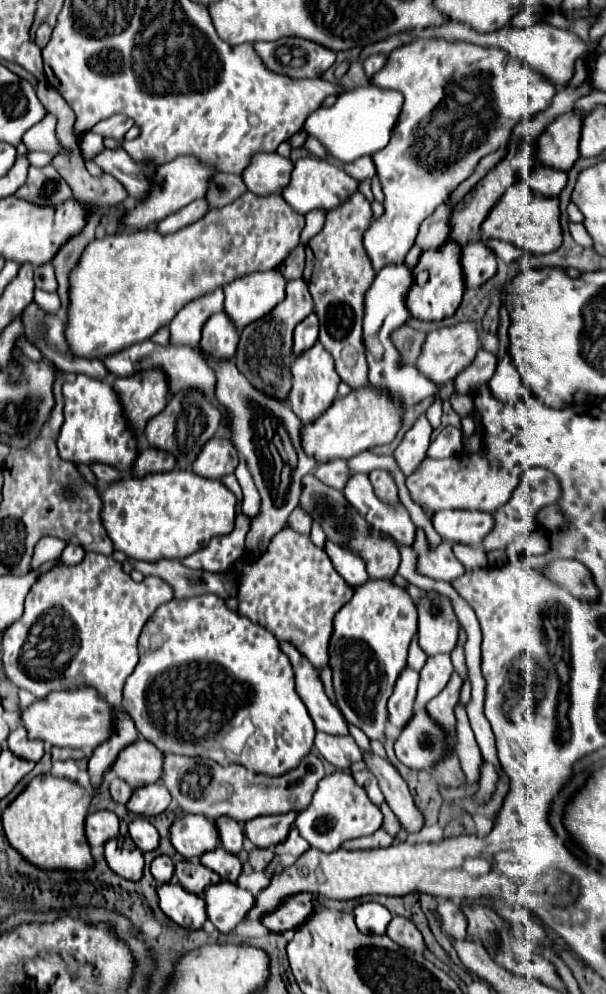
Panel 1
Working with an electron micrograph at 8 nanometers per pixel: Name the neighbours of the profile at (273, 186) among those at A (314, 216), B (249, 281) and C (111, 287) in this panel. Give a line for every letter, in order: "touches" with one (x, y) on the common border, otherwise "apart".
A: apart
B: apart
C: touches (262, 195)

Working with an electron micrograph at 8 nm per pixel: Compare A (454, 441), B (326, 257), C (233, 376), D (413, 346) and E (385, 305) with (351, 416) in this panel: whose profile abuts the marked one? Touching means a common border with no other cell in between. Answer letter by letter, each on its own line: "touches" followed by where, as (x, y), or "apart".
A: apart
B: touches (359, 388)
C: touches (304, 449)
D: apart
E: touches (395, 400)

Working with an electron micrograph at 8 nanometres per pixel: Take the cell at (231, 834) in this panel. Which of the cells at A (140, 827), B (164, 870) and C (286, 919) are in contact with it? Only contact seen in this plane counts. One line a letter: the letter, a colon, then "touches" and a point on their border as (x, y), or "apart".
A: apart
B: apart
C: apart

